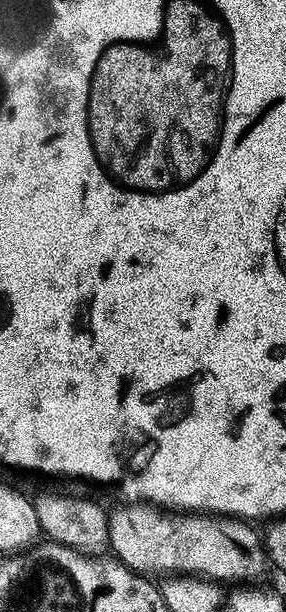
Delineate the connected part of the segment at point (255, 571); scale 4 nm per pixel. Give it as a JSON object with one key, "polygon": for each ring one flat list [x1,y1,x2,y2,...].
{"polygon":[[122,502,115,512,108,516,110,529,109,551,122,561,125,568,133,572,154,574,177,574,180,576,200,576,215,582,238,580,234,582,258,582,268,569,266,549,259,529,253,523,241,518,216,516,213,514,187,514,159,508,145,502]]}

